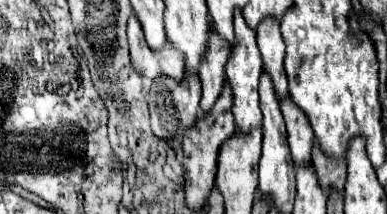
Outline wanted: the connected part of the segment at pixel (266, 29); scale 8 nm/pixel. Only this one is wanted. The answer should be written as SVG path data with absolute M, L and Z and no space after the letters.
M264 17L258 25L258 47L262 53L264 69L270 73L276 95L284 97L288 93L288 81L284 71L284 41L280 35L280 21L274 17Z

